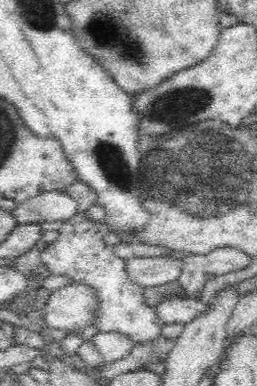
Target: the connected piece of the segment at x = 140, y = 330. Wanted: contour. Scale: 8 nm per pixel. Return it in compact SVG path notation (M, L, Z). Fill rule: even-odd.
M78 214L64 222L59 237L49 243L41 252L39 263L43 264L51 276L66 276L73 281L83 281L97 289L99 318L95 324L101 332L121 333L134 345L151 345L159 336L162 327L156 309L142 301L143 289L132 283L126 268L127 260L117 257L112 246L105 244L104 236L111 233L103 221L92 222Z

